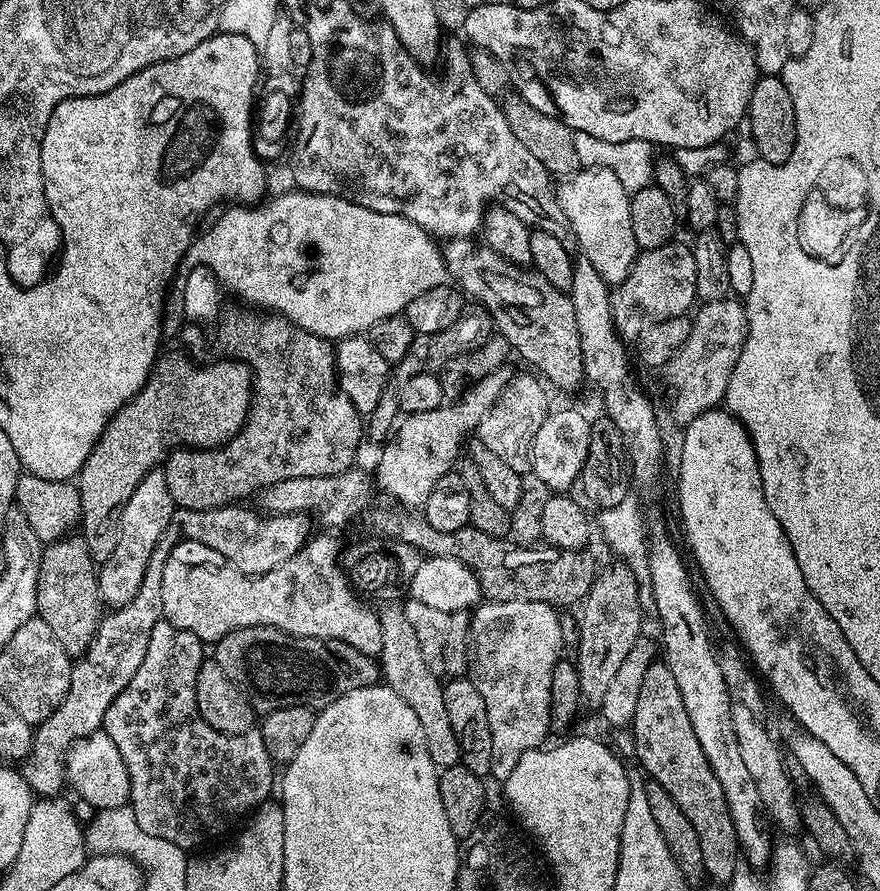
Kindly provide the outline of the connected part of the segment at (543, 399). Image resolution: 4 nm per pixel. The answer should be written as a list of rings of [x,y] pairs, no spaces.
[[[535,375],[532,376],[509,379],[508,385],[502,390],[494,406],[490,406],[490,410],[481,418],[478,429],[478,439],[484,443],[486,450],[498,454],[498,458],[502,458],[506,466],[521,474],[529,471],[534,438],[546,422],[550,411],[549,389]]]

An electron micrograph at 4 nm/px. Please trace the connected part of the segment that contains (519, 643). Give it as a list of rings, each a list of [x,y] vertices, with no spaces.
[[[515,600],[514,602],[484,602],[472,612],[472,625],[470,626],[470,678],[474,686],[478,686],[478,694],[482,694],[482,702],[486,702],[486,718],[490,722],[490,742],[494,742],[494,754],[492,755],[491,779],[503,782],[510,778],[510,770],[518,766],[518,760],[530,750],[541,747],[548,736],[548,728],[553,727],[550,714],[550,682],[554,678],[554,668],[565,655],[564,652],[564,628],[560,625],[561,613],[546,602],[530,602],[529,600]]]

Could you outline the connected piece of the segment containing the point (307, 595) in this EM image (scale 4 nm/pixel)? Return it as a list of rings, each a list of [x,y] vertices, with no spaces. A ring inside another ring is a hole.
[[[324,534],[328,536],[313,535],[303,548],[298,550],[298,554],[294,554],[286,562],[282,562],[274,570],[263,572],[260,576],[246,576],[242,572],[236,571],[231,566],[220,566],[224,568],[211,568],[208,564],[187,564],[179,554],[173,554],[168,557],[168,561],[162,566],[162,610],[164,611],[163,619],[170,621],[174,626],[178,626],[182,630],[190,630],[190,634],[194,634],[199,640],[205,642],[215,642],[221,640],[226,634],[230,634],[239,628],[249,628],[250,626],[270,626],[282,630],[291,636],[305,636],[306,638],[318,638],[319,640],[337,640],[338,642],[346,642],[350,646],[354,646],[354,650],[362,650],[362,654],[367,656],[379,657],[382,650],[382,626],[377,609],[374,607],[367,608],[363,604],[365,601],[361,599],[355,588],[348,583],[348,575],[344,573],[342,567],[342,544],[335,540],[335,535]]]

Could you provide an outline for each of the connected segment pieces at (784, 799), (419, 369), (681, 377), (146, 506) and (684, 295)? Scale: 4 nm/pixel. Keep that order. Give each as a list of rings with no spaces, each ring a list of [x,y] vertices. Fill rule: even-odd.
[[[733,703],[732,717],[734,718],[734,732],[738,734],[738,746],[742,749],[742,758],[748,767],[750,778],[758,786],[758,794],[762,794],[764,809],[768,811],[771,821],[777,829],[784,832],[800,832],[801,801],[796,801],[796,788],[788,777],[788,768],[784,765],[784,756],[776,745],[776,740],[764,729],[759,715],[740,703]]]
[[[478,303],[465,307],[464,312],[458,318],[458,322],[453,322],[451,326],[446,326],[446,330],[438,330],[438,334],[416,335],[410,342],[410,350],[406,350],[405,356],[399,362],[391,365],[388,374],[388,387],[382,390],[382,398],[378,398],[378,406],[374,406],[374,410],[367,413],[367,439],[368,436],[372,440],[385,439],[384,441],[387,441],[389,439],[390,433],[401,415],[396,389],[401,388],[406,382],[410,382],[410,378],[414,378],[414,374],[422,374],[423,372],[439,373],[444,365],[454,358],[466,354],[471,348],[482,346],[482,342],[486,342],[492,335],[494,335],[494,325],[488,309]]]
[[[739,299],[709,300],[701,303],[695,309],[692,334],[689,336],[687,344],[671,357],[670,362],[662,369],[664,380],[672,392],[672,416],[680,423],[680,426],[687,426],[690,422],[694,422],[700,414],[706,414],[710,409],[724,404],[724,395],[728,389],[730,374],[734,374],[734,366],[747,341],[748,309]]]
[[[153,470],[138,482],[134,494],[120,510],[120,525],[116,527],[114,550],[98,568],[97,580],[101,601],[109,607],[117,608],[134,598],[142,582],[142,574],[150,560],[150,554],[156,543],[162,538],[170,518],[177,510],[174,498],[170,498],[170,489],[166,487],[166,474],[163,470]]]
[[[673,242],[661,248],[643,249],[632,264],[630,274],[615,285],[611,293],[612,314],[621,339],[635,342],[650,326],[691,313],[698,300],[697,282],[698,266],[694,266],[694,254],[687,243]]]

